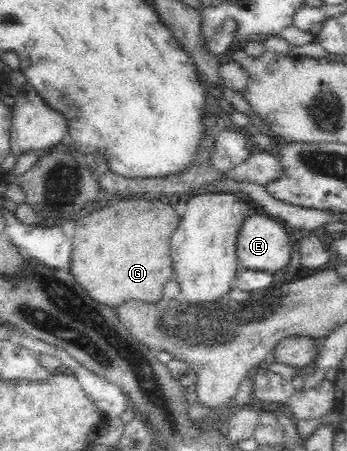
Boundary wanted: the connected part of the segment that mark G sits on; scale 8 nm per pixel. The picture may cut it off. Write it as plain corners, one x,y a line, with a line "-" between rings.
122,198
115,205
88,210
75,222
69,270
90,299
114,311
129,299
142,303
159,303
163,299
165,283
173,271
169,257
171,237
181,223
172,201

